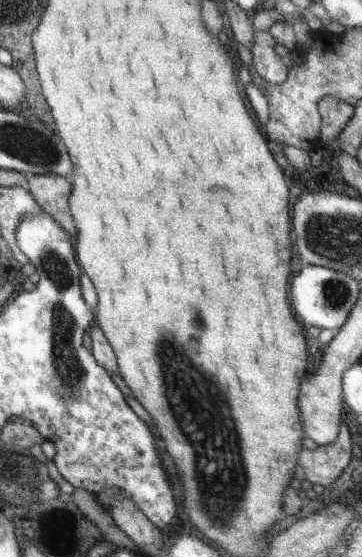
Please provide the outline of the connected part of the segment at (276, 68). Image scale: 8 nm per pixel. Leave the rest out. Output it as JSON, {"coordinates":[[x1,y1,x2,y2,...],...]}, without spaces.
{"coordinates":[[258,29,255,34,255,41,250,50,253,54,253,65,256,72,270,83,284,83,289,76,289,64,286,58,276,54,274,46,278,41,274,39,268,29]]}

